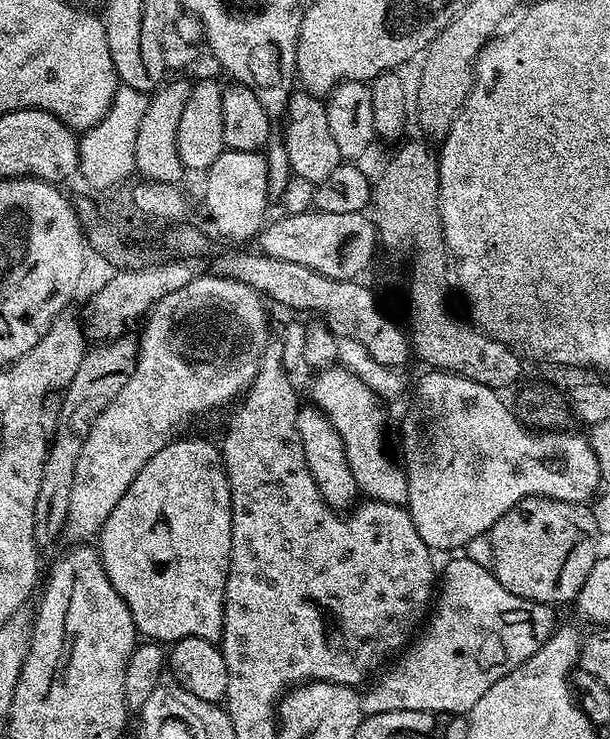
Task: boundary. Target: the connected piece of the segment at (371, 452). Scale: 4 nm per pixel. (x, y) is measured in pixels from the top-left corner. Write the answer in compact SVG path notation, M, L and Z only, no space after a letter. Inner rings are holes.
M322 368L312 380L311 403L328 416L334 430L345 444L346 458L359 491L367 499L381 500L401 506L408 503L408 478L401 465L388 457L384 449L384 408L381 397L370 390L349 368Z

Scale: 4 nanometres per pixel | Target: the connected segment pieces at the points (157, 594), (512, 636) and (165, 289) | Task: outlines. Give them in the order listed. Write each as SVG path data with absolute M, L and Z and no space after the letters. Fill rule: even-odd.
M184 439L173 440L142 466L138 478L130 482L130 490L122 494L122 502L110 510L98 537L102 566L126 602L137 633L164 646L191 636L219 641L230 566L232 503L221 449L208 440Z
M467 558L450 561L444 572L442 568L438 591L422 631L395 657L394 663L383 673L385 676L368 693L365 691L361 695L361 713L364 716L386 714L390 710L468 713L474 702L478 702L478 698L482 698L482 694L486 694L498 678L506 678L506 674L522 666L522 662L529 660L552 637L558 627L556 612L553 605L544 604L541 600L527 600L518 598L518 594L510 594L510 590L498 582L491 567L484 567Z
M172 258L169 261L166 264L150 264L142 268L113 271L116 273L97 290L96 297L92 300L92 317L89 318L88 324L86 320L87 339L92 342L107 342L113 339L114 334L123 329L120 328L123 324L147 317L158 300L166 298L166 294L174 294L174 290L182 290L182 286L201 275L199 259Z

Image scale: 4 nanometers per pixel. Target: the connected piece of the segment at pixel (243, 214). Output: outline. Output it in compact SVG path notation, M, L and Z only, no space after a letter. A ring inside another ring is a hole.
M226 150L203 173L204 204L212 224L228 240L248 240L266 223L268 212L268 162L263 151L234 152Z

